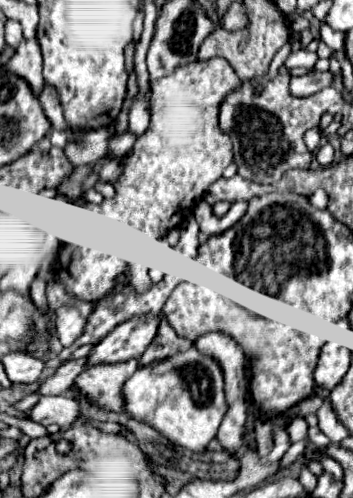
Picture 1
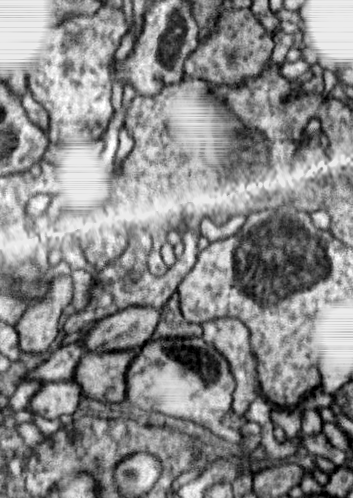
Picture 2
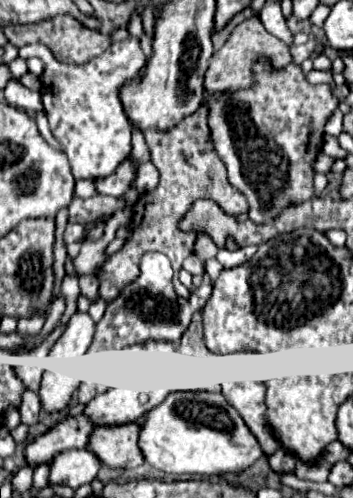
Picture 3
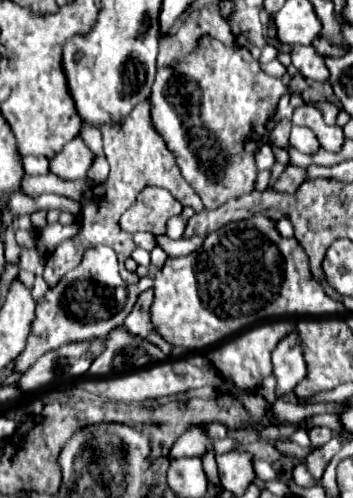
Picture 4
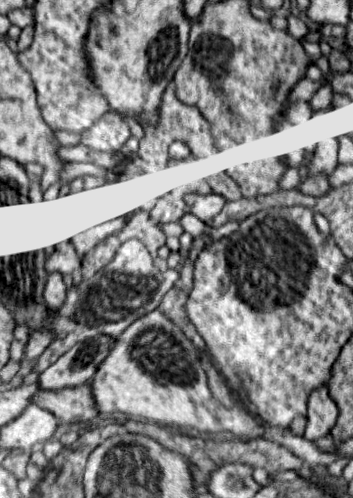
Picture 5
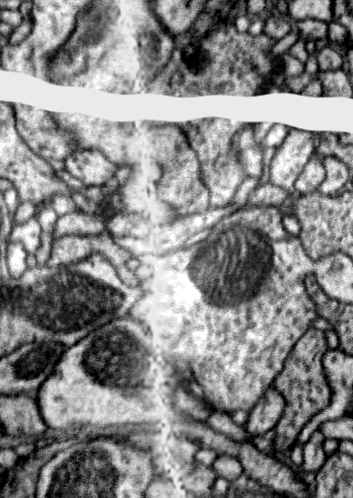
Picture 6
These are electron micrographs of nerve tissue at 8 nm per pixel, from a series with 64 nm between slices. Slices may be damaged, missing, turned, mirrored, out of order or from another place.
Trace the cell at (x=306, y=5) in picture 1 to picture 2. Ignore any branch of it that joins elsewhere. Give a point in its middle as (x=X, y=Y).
(x=292, y=1)

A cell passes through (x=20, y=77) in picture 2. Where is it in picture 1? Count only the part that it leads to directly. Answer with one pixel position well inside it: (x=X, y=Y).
(x=28, y=62)

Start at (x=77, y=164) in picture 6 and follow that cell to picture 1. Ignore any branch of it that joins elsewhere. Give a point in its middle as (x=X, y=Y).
(x=93, y=147)

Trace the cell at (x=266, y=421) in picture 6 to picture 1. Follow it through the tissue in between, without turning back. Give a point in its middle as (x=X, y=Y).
(x=334, y=361)

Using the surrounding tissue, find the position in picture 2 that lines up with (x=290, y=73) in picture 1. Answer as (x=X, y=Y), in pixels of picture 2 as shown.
(x=280, y=85)

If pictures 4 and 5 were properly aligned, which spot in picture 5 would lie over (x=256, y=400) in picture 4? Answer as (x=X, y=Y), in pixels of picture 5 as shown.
(x=292, y=442)

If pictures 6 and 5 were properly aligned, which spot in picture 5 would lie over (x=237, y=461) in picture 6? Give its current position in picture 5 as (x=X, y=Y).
(x=292, y=471)

